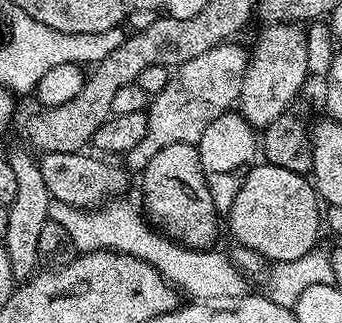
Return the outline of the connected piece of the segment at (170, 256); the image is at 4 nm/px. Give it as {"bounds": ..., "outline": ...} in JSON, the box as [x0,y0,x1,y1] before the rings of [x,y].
{"bounds":[49,199,248,300],"outline":[[[52,199],[49,220],[65,230],[80,253],[120,252],[144,260],[149,266],[156,268],[167,279],[168,284],[191,300],[236,297],[248,291],[244,274],[231,261],[226,251],[185,248],[149,226],[138,207],[135,209],[131,204],[115,203],[117,202],[104,203],[98,210],[84,210]]]}

